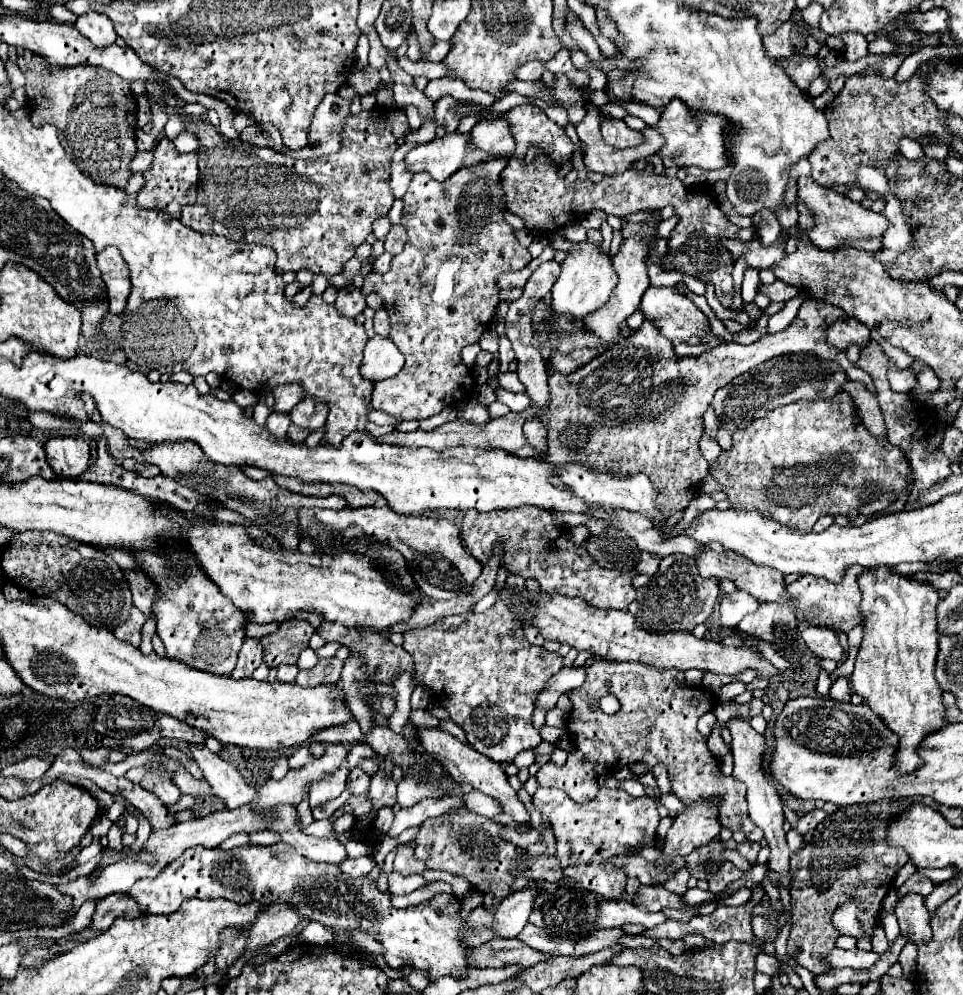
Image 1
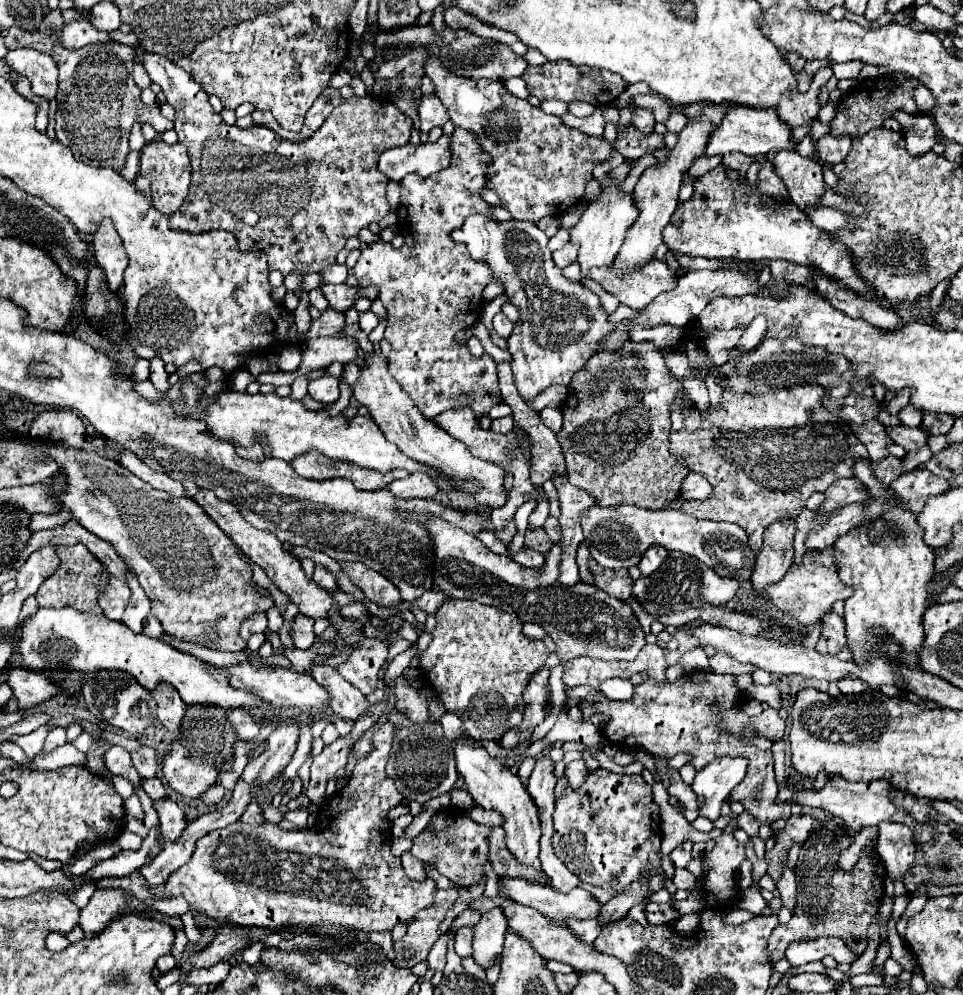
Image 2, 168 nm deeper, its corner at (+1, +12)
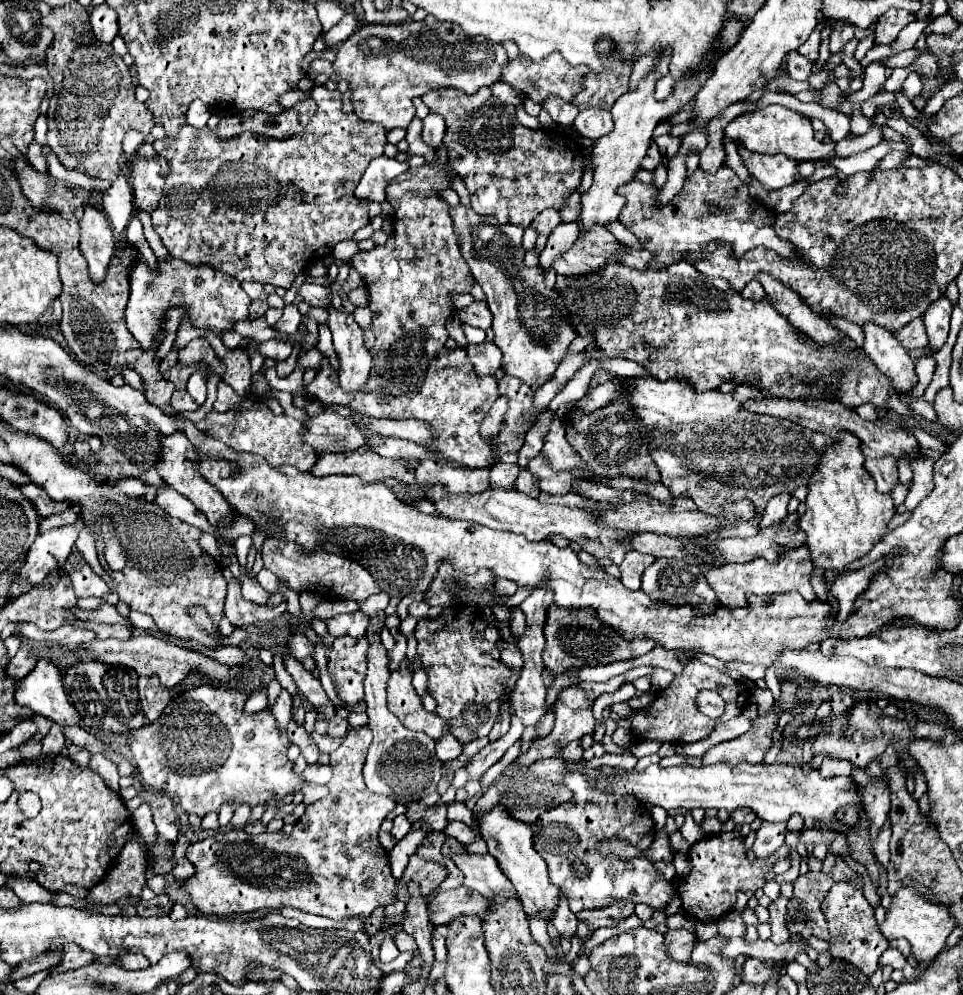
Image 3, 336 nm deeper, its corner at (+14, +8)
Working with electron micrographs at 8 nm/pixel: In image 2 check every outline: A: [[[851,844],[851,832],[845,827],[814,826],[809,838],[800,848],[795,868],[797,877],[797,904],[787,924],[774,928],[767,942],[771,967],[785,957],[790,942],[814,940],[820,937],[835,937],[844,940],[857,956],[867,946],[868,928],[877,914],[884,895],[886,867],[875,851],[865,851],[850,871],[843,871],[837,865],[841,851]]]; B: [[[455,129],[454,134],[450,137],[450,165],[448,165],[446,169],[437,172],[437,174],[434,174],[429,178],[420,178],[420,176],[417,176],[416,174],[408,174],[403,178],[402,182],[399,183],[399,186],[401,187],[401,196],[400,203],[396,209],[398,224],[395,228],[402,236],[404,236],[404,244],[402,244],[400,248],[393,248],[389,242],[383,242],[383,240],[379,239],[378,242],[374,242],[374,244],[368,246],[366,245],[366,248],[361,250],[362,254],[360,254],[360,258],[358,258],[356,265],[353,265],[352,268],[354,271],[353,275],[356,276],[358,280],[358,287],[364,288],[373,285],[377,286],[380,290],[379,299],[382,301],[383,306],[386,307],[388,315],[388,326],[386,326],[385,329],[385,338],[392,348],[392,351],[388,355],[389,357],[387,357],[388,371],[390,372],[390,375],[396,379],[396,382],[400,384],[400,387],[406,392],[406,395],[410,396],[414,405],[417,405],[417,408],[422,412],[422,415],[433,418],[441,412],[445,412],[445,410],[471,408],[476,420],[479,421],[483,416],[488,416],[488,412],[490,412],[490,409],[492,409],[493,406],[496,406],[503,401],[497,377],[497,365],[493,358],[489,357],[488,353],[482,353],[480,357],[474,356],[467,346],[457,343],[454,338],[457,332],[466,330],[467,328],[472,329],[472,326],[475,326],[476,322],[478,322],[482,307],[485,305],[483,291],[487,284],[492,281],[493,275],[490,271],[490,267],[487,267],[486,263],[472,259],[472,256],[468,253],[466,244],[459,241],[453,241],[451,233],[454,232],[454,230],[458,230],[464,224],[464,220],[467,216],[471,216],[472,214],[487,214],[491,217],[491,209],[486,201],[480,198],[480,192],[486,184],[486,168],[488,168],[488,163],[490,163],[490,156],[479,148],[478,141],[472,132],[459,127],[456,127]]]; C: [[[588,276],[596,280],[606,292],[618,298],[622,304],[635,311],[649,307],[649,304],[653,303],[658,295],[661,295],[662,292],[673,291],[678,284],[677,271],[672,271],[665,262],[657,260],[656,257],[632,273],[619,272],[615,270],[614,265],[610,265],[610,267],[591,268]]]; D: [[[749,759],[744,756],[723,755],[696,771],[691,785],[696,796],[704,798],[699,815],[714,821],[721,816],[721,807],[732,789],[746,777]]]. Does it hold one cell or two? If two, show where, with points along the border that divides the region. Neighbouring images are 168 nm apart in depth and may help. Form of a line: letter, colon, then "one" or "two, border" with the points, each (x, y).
A: one
B: one
C: one
D: one

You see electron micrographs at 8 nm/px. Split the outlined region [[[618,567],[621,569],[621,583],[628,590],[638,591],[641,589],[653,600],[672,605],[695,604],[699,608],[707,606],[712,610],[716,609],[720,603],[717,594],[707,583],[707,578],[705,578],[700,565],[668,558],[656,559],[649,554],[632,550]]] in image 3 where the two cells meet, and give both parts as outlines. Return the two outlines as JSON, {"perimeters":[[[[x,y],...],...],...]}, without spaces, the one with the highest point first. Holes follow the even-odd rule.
{"perimeters":[[[[629,551],[623,562],[620,564],[621,583],[628,590],[640,590],[642,575],[646,568],[655,562],[655,557],[638,551]]],[[[655,559],[655,562],[643,572],[640,589],[653,600],[672,605],[695,604],[699,608],[707,606],[707,608],[714,610],[720,603],[717,594],[707,583],[707,578],[705,578],[700,565],[689,564],[680,560]]]]}

